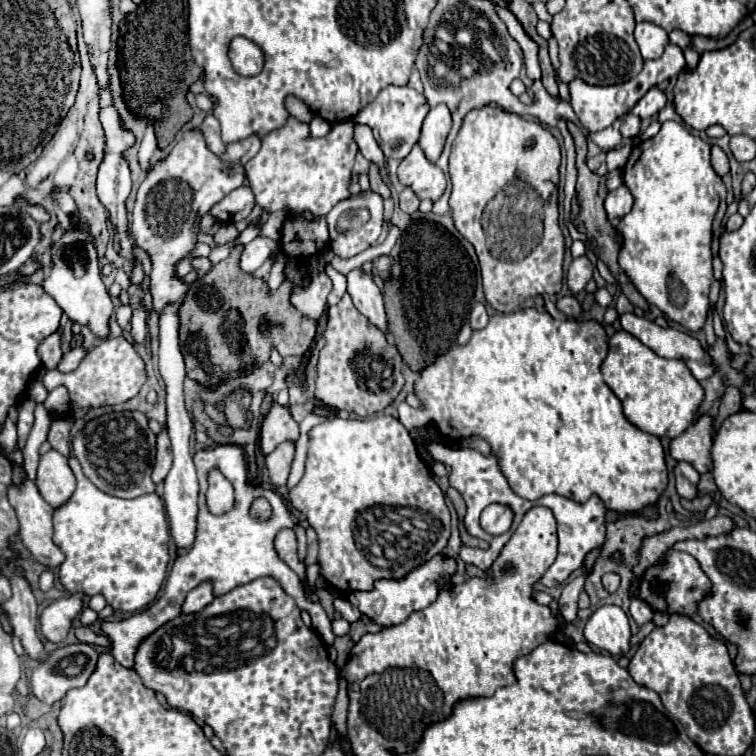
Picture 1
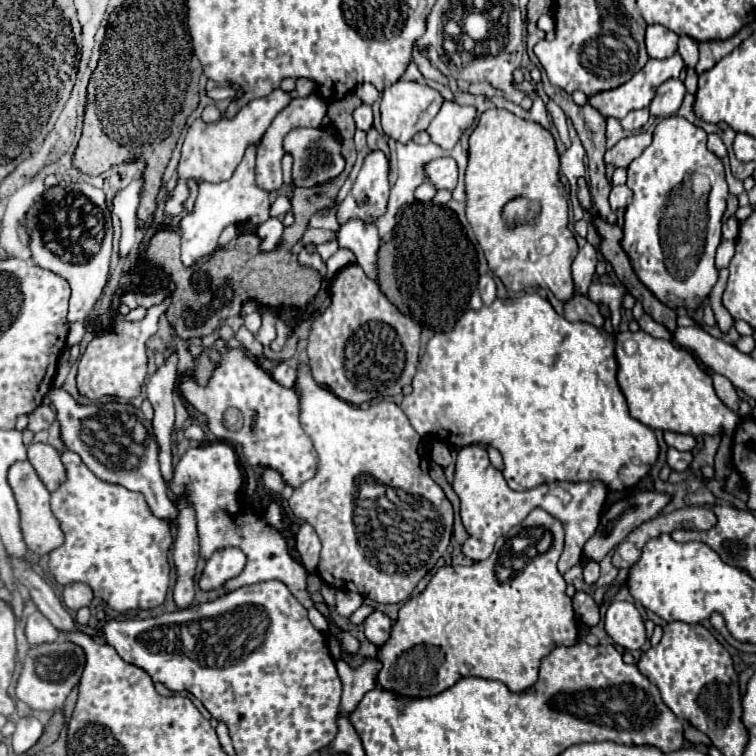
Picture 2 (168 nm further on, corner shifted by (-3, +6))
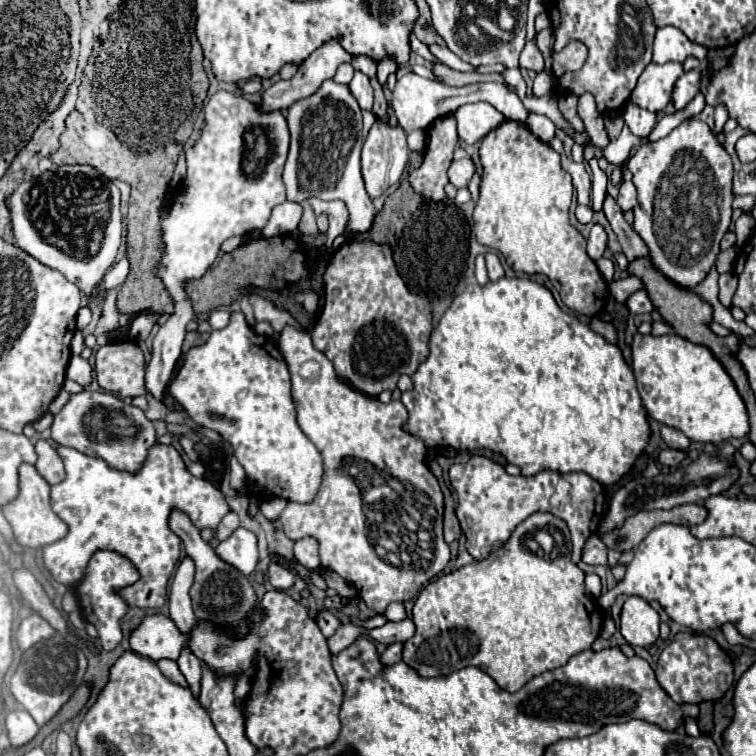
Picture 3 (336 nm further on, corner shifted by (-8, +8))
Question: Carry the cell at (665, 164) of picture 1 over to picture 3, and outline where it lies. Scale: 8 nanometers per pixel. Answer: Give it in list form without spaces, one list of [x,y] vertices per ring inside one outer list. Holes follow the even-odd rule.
[[[686,120],[682,122],[678,128],[674,128],[666,138],[660,138],[658,142],[650,144],[650,142],[644,142],[642,148],[628,160],[628,170],[634,174],[632,182],[634,186],[638,188],[638,206],[634,208],[634,230],[640,234],[640,238],[646,242],[646,246],[650,248],[650,260],[652,264],[664,274],[668,276],[670,280],[674,280],[676,284],[684,286],[684,288],[692,288],[696,286],[698,282],[702,282],[706,278],[706,274],[710,272],[712,264],[716,262],[716,256],[720,252],[720,240],[722,236],[726,234],[728,226],[730,226],[730,216],[732,216],[732,160],[728,156],[728,152],[724,150],[724,146],[718,142],[718,138],[712,134],[712,130],[708,128],[706,122],[702,120]]]

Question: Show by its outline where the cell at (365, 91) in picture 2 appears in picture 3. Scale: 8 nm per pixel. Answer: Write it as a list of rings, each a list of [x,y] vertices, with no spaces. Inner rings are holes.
[[[384,58],[384,60],[380,60],[378,62],[378,80],[384,84],[386,80],[388,80],[388,76],[394,72],[394,68],[396,68],[396,62],[394,62],[394,58]]]

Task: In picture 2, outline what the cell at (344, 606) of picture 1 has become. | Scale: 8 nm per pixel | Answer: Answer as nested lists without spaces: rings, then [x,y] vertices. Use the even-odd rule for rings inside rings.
[[[375,610],[373,614],[369,614],[369,616],[365,618],[363,626],[365,626],[365,636],[367,636],[373,644],[377,644],[377,646],[381,646],[381,644],[389,638],[391,620],[389,620],[383,612],[379,612],[379,610]]]

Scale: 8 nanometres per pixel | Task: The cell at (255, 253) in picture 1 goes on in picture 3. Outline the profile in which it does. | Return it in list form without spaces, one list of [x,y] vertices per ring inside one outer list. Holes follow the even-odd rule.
[[[282,202],[272,210],[272,216],[268,220],[268,224],[262,230],[264,238],[272,238],[272,236],[286,236],[292,234],[298,228],[298,222],[302,218],[302,204],[298,202]]]

